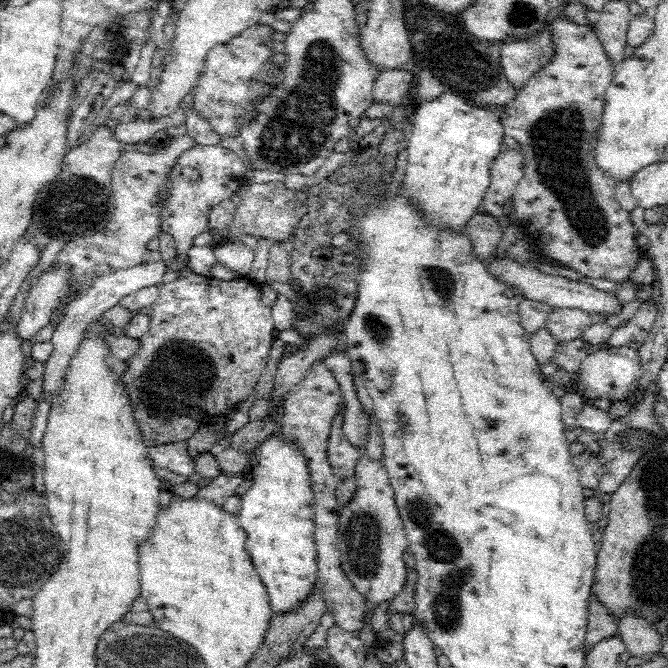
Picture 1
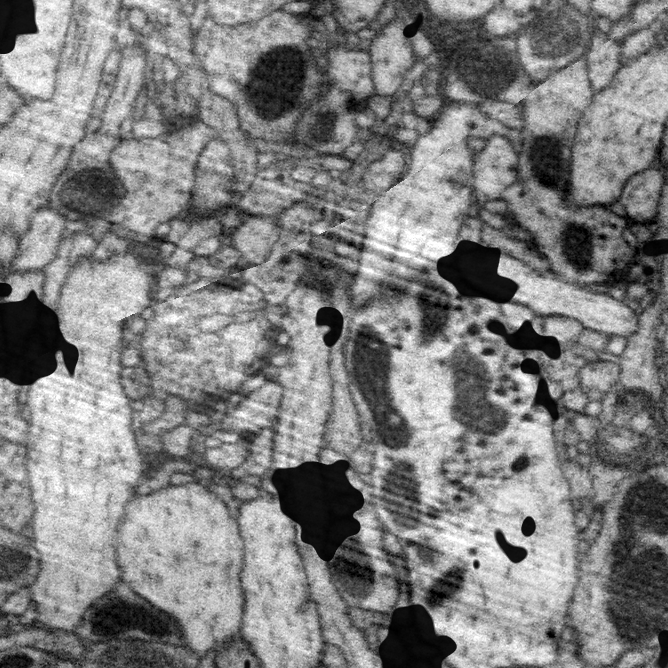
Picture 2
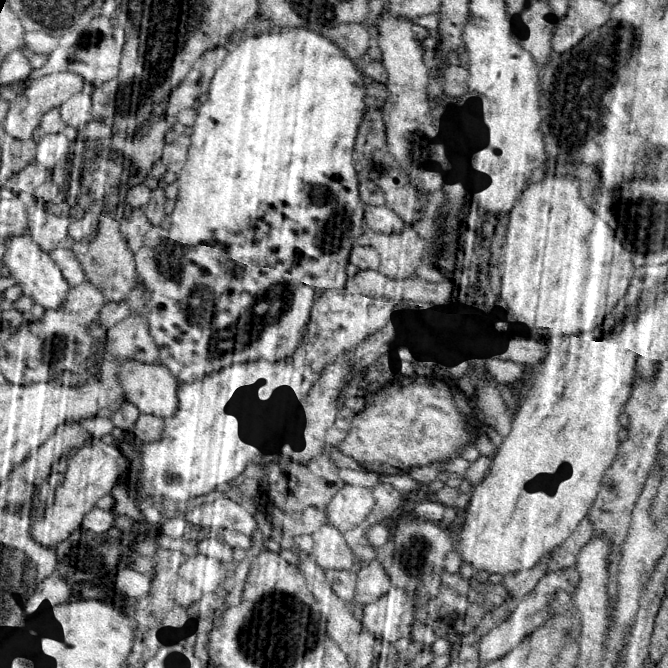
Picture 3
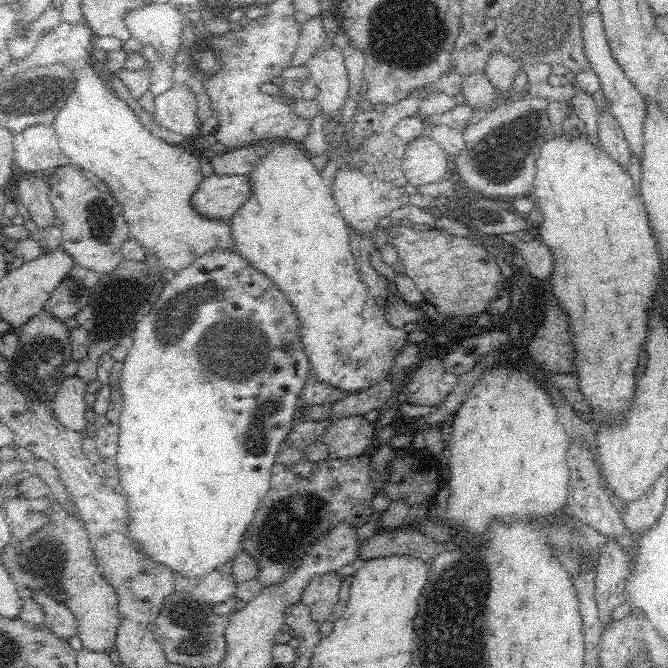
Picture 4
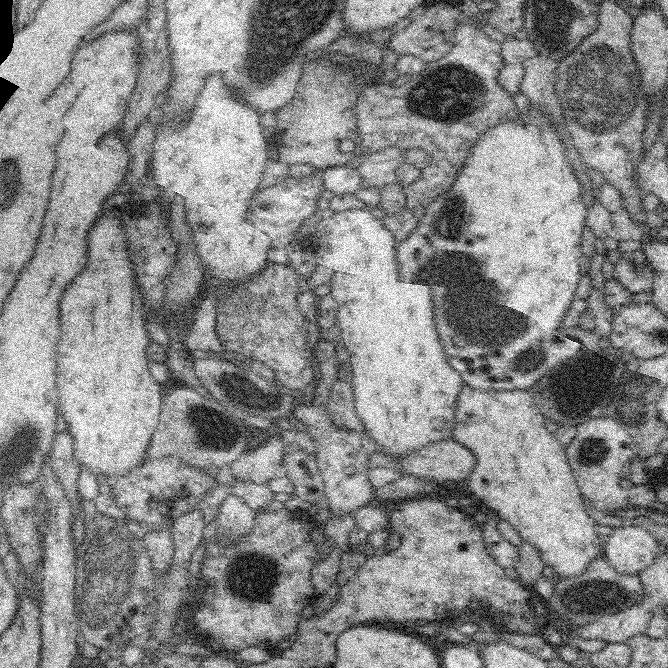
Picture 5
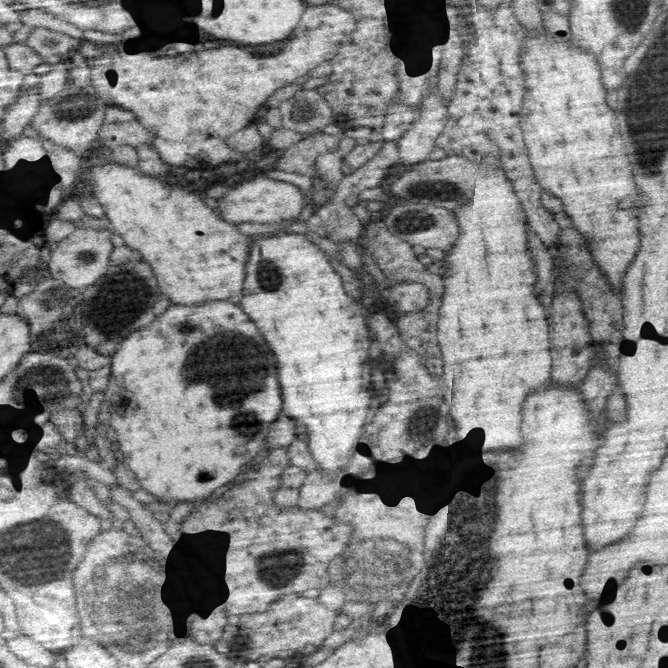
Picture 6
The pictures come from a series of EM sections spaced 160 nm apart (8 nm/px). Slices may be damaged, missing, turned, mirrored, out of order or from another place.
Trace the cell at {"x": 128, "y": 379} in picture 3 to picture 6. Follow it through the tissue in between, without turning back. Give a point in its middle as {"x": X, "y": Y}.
{"x": 263, "y": 201}

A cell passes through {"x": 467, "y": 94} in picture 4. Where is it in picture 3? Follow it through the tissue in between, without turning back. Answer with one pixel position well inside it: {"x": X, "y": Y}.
{"x": 373, "y": 582}

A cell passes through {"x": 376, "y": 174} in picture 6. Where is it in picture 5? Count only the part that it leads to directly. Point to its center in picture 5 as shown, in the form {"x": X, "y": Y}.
{"x": 338, "y": 400}

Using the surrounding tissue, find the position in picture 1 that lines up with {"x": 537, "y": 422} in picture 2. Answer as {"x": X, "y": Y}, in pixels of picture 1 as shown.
{"x": 549, "y": 415}

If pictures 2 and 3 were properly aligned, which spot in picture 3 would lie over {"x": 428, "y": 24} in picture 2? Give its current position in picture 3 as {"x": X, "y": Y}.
{"x": 125, "y": 625}

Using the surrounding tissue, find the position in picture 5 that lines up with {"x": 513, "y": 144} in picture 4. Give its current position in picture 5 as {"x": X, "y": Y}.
{"x": 169, "y": 439}

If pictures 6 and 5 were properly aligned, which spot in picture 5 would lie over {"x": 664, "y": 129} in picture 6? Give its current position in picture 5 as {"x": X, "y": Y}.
{"x": 15, "y": 409}

